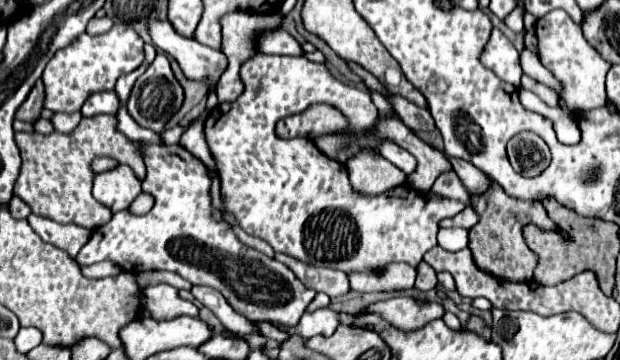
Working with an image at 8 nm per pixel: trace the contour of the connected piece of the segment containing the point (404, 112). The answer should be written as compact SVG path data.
M394 96L392 98L394 102L394 112L398 112L398 118L414 132L420 132L420 130L436 130L436 124L434 124L434 118L432 114L426 110L426 108L418 108L416 104L404 100L402 96Z

